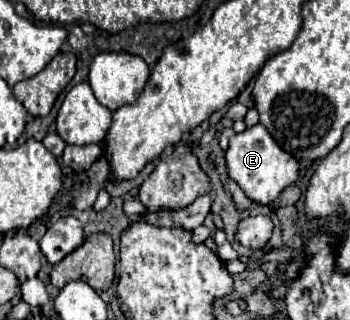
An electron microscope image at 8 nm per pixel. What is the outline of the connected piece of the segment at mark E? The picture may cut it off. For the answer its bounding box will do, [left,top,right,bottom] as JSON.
[225,124,297,204]

